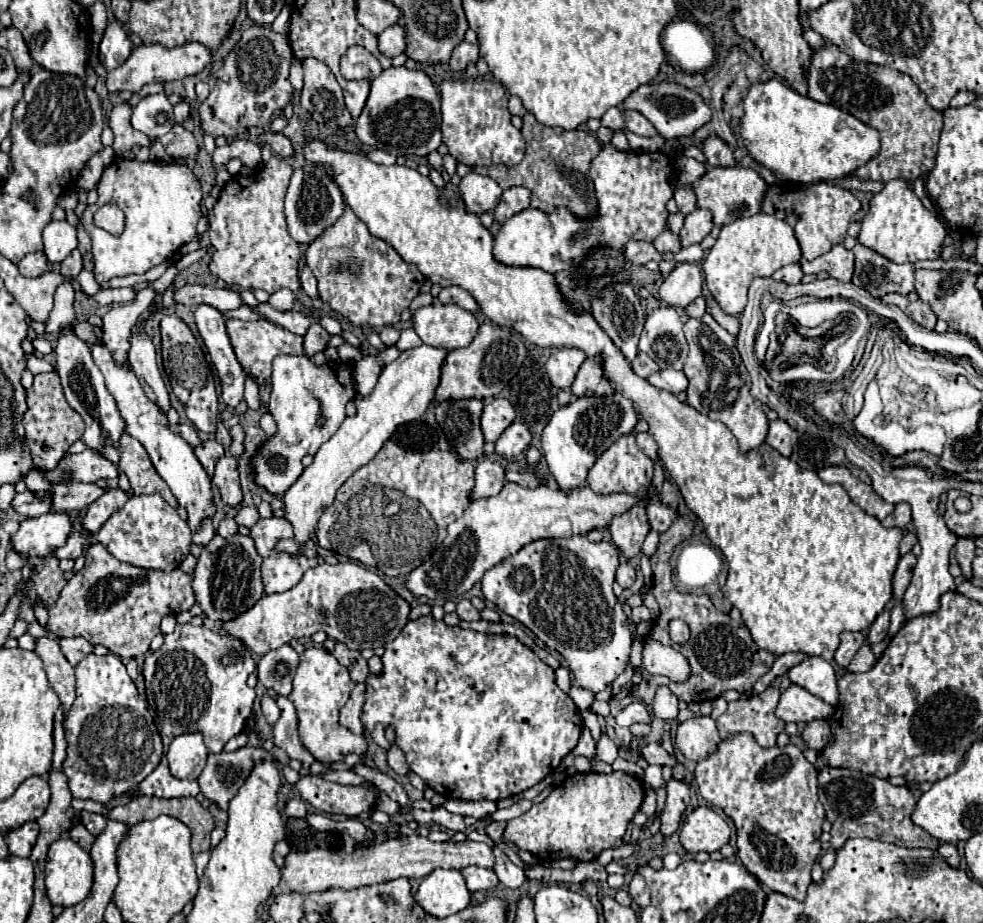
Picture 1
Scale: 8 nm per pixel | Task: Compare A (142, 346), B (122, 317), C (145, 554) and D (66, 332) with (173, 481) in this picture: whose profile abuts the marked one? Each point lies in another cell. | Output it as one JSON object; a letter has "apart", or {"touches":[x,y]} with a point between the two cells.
{"A":{"touches":[144,392]},"B":{"touches":[112,357]},"C":{"touches":[188,525]},"D":{"touches":[106,387]}}

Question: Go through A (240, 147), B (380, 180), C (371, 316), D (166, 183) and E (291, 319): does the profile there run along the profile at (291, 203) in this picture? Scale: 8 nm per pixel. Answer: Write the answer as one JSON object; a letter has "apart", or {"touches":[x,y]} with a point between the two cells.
{"A":"apart","B":{"touches":[333,178]},"C":{"touches":[328,226]},"D":"apart","E":"apart"}

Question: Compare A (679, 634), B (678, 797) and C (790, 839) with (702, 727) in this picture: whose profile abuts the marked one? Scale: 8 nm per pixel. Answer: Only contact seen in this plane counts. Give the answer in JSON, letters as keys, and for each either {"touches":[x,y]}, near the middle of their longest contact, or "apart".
{"A":"apart","B":"apart","C":{"touches":[711,753]}}

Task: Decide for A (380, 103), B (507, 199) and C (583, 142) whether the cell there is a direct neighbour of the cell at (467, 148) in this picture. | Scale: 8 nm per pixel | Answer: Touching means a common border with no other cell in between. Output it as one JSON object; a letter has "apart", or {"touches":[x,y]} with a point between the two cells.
{"A":{"touches":[441,114]},"B":"apart","C":{"touches":[522,156]}}

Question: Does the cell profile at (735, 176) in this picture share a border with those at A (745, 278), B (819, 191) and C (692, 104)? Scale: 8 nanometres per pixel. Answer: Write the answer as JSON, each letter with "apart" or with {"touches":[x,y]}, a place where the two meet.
{"A":{"touches":[742,218]},"B":{"touches":[763,197]},"C":"apart"}

